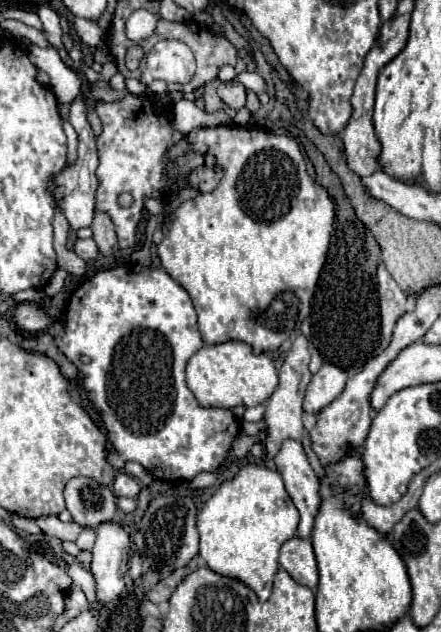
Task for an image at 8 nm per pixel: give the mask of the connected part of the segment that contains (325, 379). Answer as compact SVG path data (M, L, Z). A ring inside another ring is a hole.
M325 363L319 373L313 375L309 387L307 387L307 395L303 401L303 409L309 413L317 413L323 407L327 407L343 389L345 389L345 381L347 381L347 371Z

